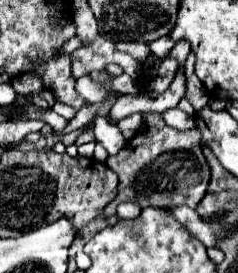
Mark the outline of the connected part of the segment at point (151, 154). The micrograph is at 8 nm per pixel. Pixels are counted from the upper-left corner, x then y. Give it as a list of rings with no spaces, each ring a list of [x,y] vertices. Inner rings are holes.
[[[145,114],[143,123],[150,132],[137,134],[117,154],[107,158],[107,166],[119,176],[117,198],[103,210],[101,216],[113,216],[117,204],[135,202],[141,208],[163,206],[197,208],[209,186],[209,166],[201,152],[199,130],[175,130],[167,126],[159,114]]]

